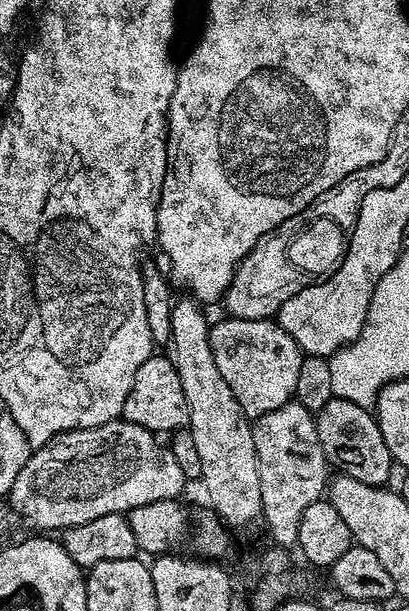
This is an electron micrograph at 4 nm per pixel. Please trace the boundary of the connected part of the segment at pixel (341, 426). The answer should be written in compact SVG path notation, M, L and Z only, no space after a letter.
M333 397L323 408L316 412L314 424L318 430L318 440L322 446L322 452L326 454L327 464L335 472L347 475L356 481L362 481L364 485L372 485L373 487L380 487L391 482L389 480L390 467L392 468L390 450L388 445L384 445L384 437L378 428L377 418L367 408L356 405L347 399Z

